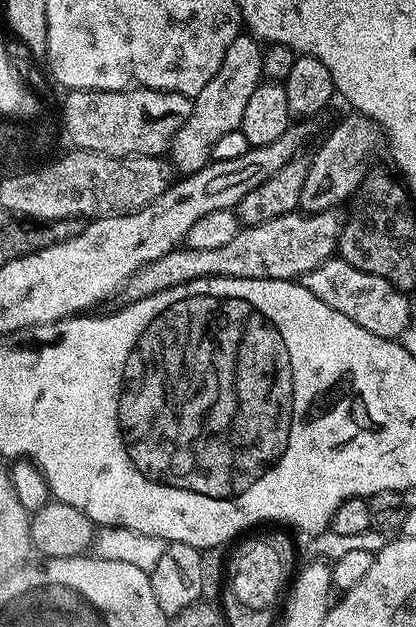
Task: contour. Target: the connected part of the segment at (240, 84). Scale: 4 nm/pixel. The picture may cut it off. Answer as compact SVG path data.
M252 35L239 36L235 39L235 43L231 43L231 47L227 47L227 55L219 71L215 71L207 87L200 89L192 98L191 115L168 142L167 156L173 160L172 168L174 170L177 168L178 174L188 175L202 169L209 164L213 148L219 139L222 139L227 132L240 130L243 110L247 108L247 99L251 99L251 91L255 91L263 81L262 52L258 38Z

